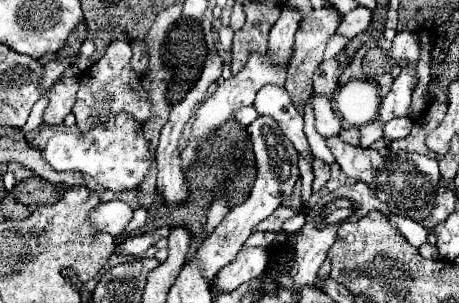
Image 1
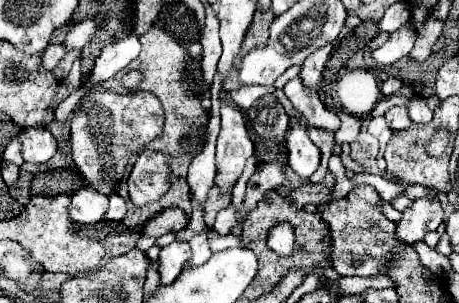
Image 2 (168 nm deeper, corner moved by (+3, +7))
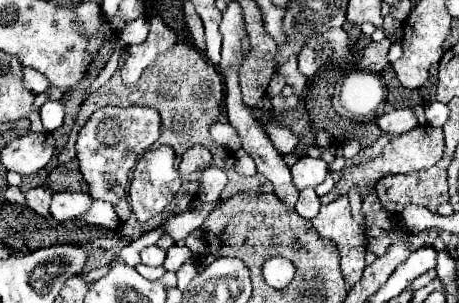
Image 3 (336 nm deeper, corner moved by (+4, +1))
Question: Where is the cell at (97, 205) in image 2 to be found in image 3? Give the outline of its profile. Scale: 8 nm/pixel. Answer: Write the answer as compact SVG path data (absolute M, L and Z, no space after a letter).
M59 191L53 193L49 203L49 213L57 221L69 221L81 217L89 209L91 197L87 193L71 193L71 191Z

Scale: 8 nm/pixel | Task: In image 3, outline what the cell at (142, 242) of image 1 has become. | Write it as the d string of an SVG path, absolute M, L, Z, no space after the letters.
M217 201L217 203L201 203L199 207L195 207L195 209L189 211L189 213L181 213L181 215L169 217L167 223L165 223L165 235L173 237L175 241L185 239L191 231L199 229L201 223L207 219L207 215L209 215L213 209L217 209L219 205L221 205L221 201Z

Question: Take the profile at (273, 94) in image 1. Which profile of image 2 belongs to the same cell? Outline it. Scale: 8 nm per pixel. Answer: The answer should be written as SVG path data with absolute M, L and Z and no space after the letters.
M290 117L290 127L286 133L286 145L288 145L292 171L300 177L310 177L318 169L320 151L310 141L306 127L296 117Z

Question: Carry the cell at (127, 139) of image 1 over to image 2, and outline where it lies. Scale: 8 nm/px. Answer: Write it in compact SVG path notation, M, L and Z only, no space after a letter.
M30 127L22 131L22 157L32 163L46 163L58 151L58 141L46 127Z

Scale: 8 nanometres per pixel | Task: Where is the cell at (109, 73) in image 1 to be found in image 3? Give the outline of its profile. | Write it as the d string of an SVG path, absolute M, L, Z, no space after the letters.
M101 107L79 133L77 159L85 181L89 183L89 195L93 199L109 201L121 221L129 219L129 203L125 199L129 169L139 161L139 155L155 143L159 127L159 113L151 107Z

